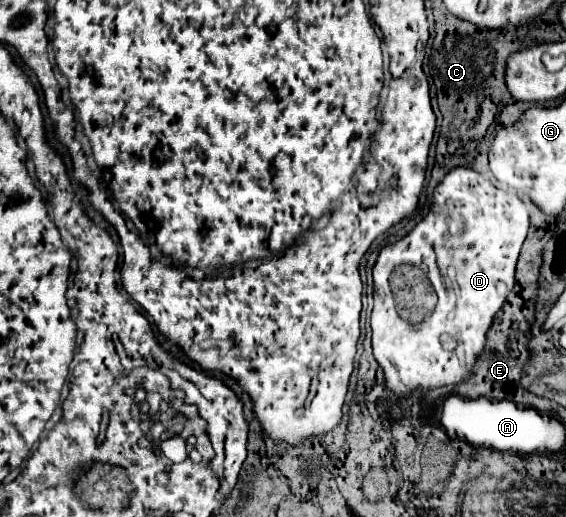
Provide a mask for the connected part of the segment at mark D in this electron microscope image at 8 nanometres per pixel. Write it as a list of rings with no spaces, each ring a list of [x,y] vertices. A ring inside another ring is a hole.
[[[456,167],[436,187],[430,213],[412,233],[380,251],[374,265],[374,309],[370,327],[374,359],[384,371],[386,387],[392,393],[412,397],[420,389],[458,385],[472,377],[476,359],[486,347],[486,333],[514,289],[514,269],[526,233],[528,209],[516,193],[494,187],[468,167]],[[446,227],[450,229],[448,233],[452,233],[450,237],[446,235]],[[404,263],[428,273],[428,281],[436,289],[438,305],[428,321],[430,327],[412,327],[392,309],[388,279],[392,271]]]

